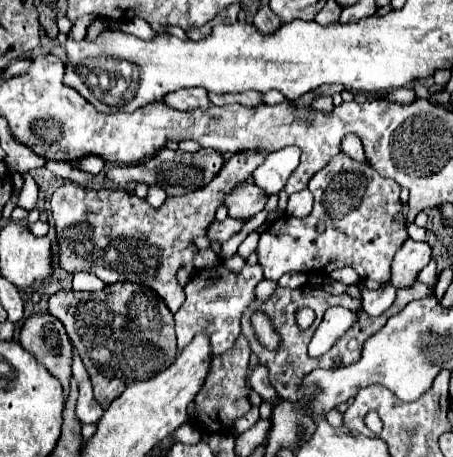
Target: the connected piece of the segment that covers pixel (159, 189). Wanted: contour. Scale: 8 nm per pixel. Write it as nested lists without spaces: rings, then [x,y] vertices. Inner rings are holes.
[[[151,186],[149,188],[149,194],[147,194],[147,202],[153,206],[153,208],[159,208],[163,202],[165,202],[165,188],[163,186]]]

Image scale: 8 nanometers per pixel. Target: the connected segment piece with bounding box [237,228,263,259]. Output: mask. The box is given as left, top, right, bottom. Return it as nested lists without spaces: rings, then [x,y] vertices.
[[[257,228],[256,230],[252,231],[240,244],[237,253],[246,259],[253,251],[256,250],[260,234],[262,233],[263,229],[261,228]]]

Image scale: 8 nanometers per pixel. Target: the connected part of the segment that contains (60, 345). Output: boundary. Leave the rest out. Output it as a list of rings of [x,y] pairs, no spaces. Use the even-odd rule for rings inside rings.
[[[47,312],[31,314],[23,320],[19,342],[37,358],[37,362],[41,362],[49,370],[49,374],[53,374],[63,384],[63,394],[67,400],[69,382],[73,378],[73,350],[63,322]]]

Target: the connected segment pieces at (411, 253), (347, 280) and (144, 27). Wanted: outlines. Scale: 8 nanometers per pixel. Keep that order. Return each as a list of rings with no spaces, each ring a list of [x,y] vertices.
[[[405,240],[403,246],[397,250],[391,266],[391,284],[395,288],[411,286],[423,266],[431,260],[431,246],[427,242]]]
[[[351,267],[334,270],[329,276],[345,285],[353,285],[360,280],[359,275]]]
[[[133,18],[131,22],[121,24],[121,30],[129,32],[129,34],[141,38],[141,40],[153,40],[153,36],[155,36],[155,32],[151,30],[151,26],[147,22],[143,22],[141,18]]]

